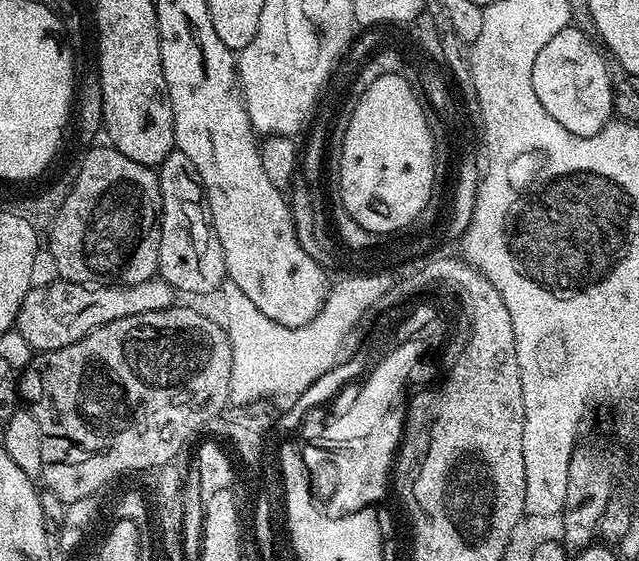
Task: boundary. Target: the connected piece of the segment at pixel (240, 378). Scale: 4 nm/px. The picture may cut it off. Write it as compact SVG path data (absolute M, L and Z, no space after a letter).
M228 280L222 282L219 297L225 305L223 325L231 344L229 400L234 407L252 407L265 394L303 392L311 388L311 384L315 384L315 380L319 380L323 372L336 365L337 358L325 358L325 350L319 350L319 344L309 344L305 338L295 340L295 326L284 326L271 320L271 316L263 316L263 312L255 308L247 292L240 290L239 284Z

